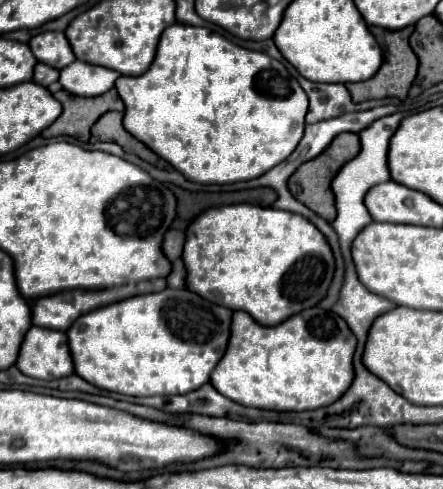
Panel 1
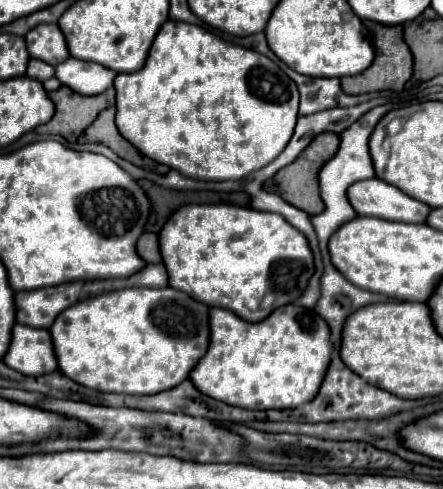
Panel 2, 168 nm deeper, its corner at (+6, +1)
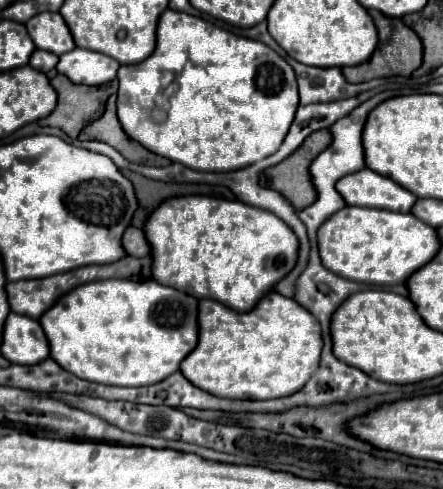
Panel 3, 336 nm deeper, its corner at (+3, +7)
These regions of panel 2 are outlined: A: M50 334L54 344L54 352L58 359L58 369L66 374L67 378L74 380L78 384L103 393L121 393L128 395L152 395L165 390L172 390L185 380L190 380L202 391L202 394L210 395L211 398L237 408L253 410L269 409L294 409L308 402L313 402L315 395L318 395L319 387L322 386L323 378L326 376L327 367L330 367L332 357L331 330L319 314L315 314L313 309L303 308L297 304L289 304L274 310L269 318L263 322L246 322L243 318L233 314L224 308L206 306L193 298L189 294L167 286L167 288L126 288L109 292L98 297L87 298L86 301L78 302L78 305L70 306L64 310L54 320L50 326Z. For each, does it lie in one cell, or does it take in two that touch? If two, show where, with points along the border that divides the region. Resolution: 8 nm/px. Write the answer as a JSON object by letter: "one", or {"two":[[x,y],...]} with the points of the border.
{"A":{"two":[[211,309],[209,311],[208,348],[202,359],[189,373],[189,379]]}}

